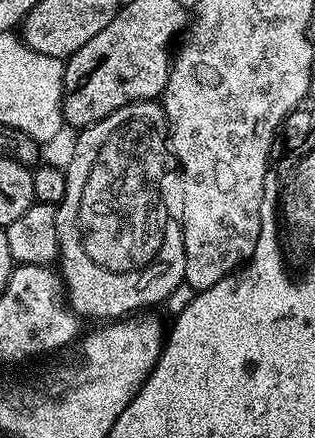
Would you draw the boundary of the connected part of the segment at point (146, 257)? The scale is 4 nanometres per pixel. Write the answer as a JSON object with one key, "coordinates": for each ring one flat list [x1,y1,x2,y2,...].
{"coordinates":[[162,102,130,103,97,121,92,127,82,128,78,132,79,140,71,151,71,160,65,163,67,181,65,197,57,204,57,241,59,242,59,257,57,271,65,288,65,298,76,315,95,321,118,321,124,317,134,316,142,307,151,307,154,303,167,301,170,294,185,281,185,245,183,244,183,229,178,218,171,219,163,199,159,196,159,178,163,175,163,166,169,160,169,140,167,137,167,118,163,112]]}

